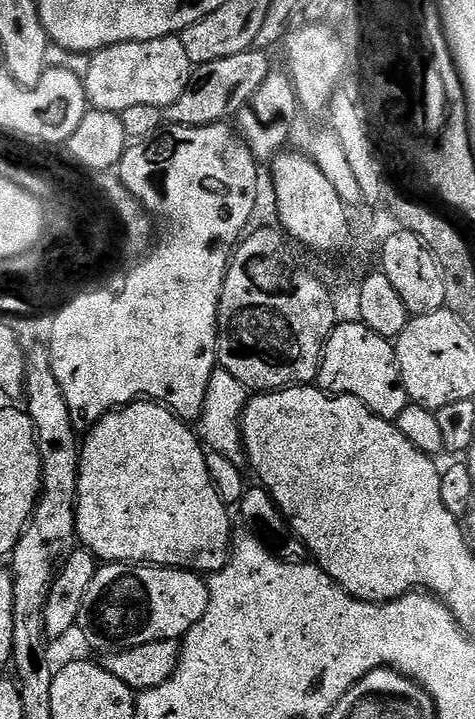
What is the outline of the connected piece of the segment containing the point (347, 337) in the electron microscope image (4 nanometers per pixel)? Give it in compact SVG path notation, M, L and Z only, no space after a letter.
M337 323L324 344L320 373L317 374L315 383L321 392L358 398L358 402L366 405L373 416L381 416L382 419L393 422L410 402L406 386L400 380L400 367L396 361L393 341L382 338L382 334L374 334L374 330L362 323Z

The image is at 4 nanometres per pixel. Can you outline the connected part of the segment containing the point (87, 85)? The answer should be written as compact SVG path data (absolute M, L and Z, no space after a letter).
M179 35L154 38L150 42L122 42L109 48L102 48L91 57L88 73L83 73L84 89L92 108L107 112L121 112L129 106L158 106L165 108L173 104L188 88L194 65L182 46Z

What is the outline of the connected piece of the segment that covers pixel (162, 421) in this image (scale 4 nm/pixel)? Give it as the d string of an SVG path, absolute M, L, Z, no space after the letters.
M136 400L123 408L108 412L98 423L87 429L88 437L83 437L80 445L80 469L78 470L78 494L76 495L76 539L87 548L97 561L117 564L146 564L161 568L187 568L197 574L211 574L223 568L230 556L230 541L233 539L232 520L228 517L229 505L218 498L214 482L210 482L210 470L206 466L206 448L199 435L192 432L187 423L176 417L163 404L155 400Z

